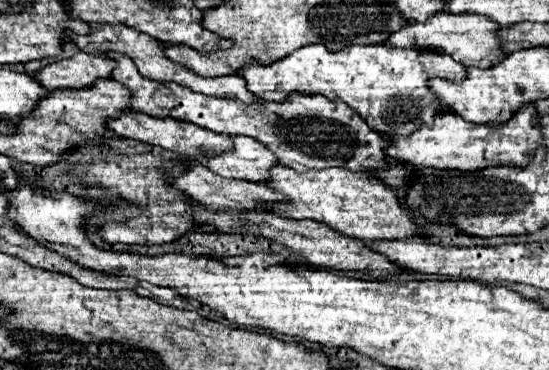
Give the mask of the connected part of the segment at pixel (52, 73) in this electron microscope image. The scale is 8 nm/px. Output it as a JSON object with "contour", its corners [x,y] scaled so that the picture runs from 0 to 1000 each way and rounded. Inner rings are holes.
{"contour":[[[146,138],[135,154],[98,165],[80,186],[62,197],[62,214],[80,241],[146,241],[168,230],[182,208],[200,208],[208,186],[208,165],[189,149],[168,149]]]}

